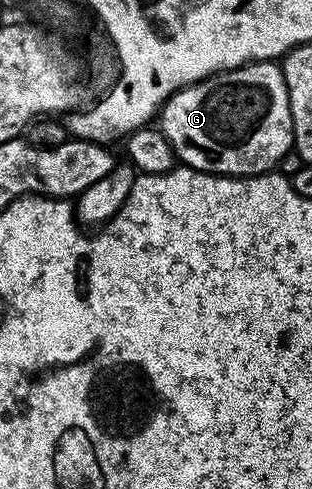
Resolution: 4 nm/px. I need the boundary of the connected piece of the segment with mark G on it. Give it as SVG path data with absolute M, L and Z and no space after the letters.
M276 61L250 62L247 66L240 66L234 70L225 70L222 74L212 74L202 82L191 84L179 92L175 92L161 107L159 115L159 129L166 140L170 142L176 157L192 170L202 170L205 174L223 174L231 178L252 178L258 174L268 174L277 170L279 160L293 150L293 121L291 120L291 104L287 84L283 80L283 72Z

